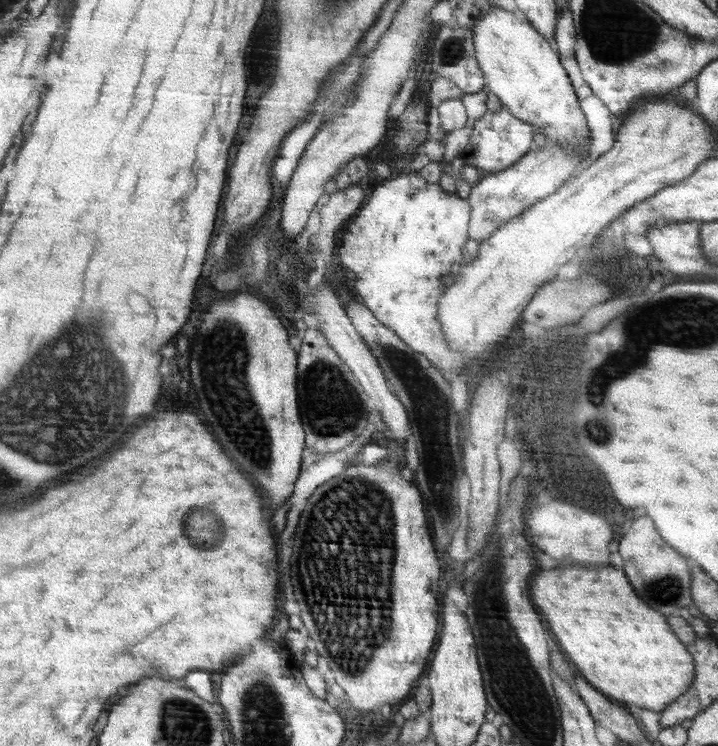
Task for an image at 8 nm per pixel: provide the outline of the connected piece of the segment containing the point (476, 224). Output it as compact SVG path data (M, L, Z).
M547 142L547 146L539 148L537 152L527 152L513 166L481 178L481 182L471 186L471 194L469 194L469 204L471 204L469 238L475 240L477 246L481 246L487 238L493 236L497 228L525 214L533 204L557 192L567 182L567 178L573 176L575 168L585 158L587 158L585 150L567 150L561 148L559 144Z

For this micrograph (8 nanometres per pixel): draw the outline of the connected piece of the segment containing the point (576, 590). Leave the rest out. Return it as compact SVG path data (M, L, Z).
M611 564L595 570L587 570L583 566L557 566L553 570L537 570L533 574L529 596L537 614L543 616L549 630L557 634L555 640L559 642L559 648L573 662L577 672L601 694L623 704L633 704L661 714L667 704L679 700L691 688L695 672L687 646L681 644L669 630L665 616L641 602L625 574Z

